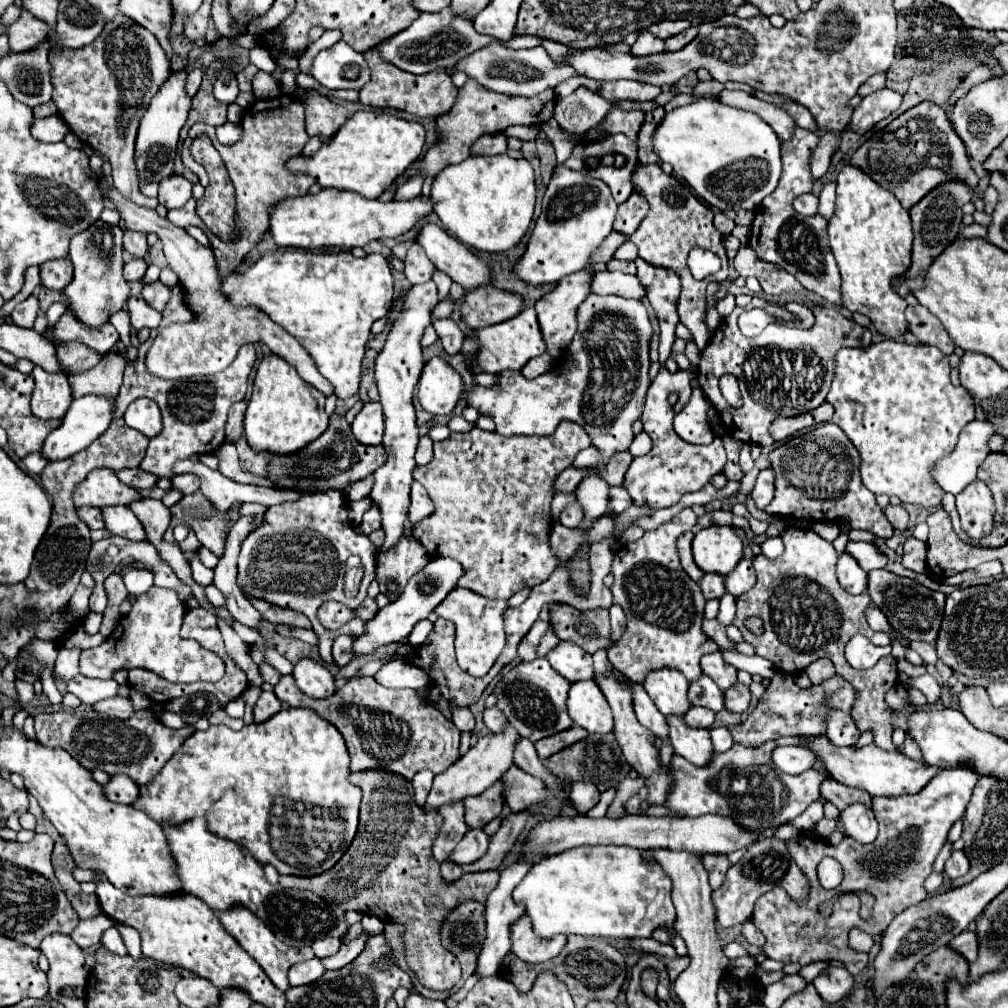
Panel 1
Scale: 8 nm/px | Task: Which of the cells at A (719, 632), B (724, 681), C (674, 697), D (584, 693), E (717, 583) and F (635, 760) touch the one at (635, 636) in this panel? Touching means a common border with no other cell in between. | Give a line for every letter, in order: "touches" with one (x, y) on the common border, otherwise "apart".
A: touches (709, 636)
B: touches (702, 656)
C: touches (667, 667)
D: apart
E: touches (701, 591)
F: touches (621, 672)

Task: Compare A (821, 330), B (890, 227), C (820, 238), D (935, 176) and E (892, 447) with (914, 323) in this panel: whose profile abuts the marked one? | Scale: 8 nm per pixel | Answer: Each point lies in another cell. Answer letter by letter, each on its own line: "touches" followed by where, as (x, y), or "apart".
A: apart
B: touches (905, 318)
C: apart
D: apart
E: touches (937, 348)

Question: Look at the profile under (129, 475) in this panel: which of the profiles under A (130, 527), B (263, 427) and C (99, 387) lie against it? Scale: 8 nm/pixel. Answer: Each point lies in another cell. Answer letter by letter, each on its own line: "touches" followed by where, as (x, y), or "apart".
A: apart
B: apart
C: apart

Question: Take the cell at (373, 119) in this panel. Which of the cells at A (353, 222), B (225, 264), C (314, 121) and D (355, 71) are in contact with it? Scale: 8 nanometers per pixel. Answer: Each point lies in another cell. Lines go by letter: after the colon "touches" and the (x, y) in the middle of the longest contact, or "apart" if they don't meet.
A: touches (350, 190)
B: touches (297, 173)
C: touches (337, 130)
D: apart

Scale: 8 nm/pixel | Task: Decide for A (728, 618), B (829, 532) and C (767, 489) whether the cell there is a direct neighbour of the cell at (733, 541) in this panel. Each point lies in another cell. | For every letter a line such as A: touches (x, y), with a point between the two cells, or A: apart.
A: apart
B: apart
C: apart

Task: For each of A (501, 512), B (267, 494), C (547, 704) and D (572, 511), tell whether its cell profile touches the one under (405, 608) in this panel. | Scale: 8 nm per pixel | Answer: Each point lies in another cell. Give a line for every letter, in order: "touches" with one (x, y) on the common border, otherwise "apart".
A: touches (456, 561)
B: apart
C: apart
D: apart

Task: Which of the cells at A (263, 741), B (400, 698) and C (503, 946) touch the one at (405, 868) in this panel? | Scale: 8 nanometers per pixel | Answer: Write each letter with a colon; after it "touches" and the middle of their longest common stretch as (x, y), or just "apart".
A: touches (307, 875)
B: touches (382, 770)
C: touches (495, 886)

